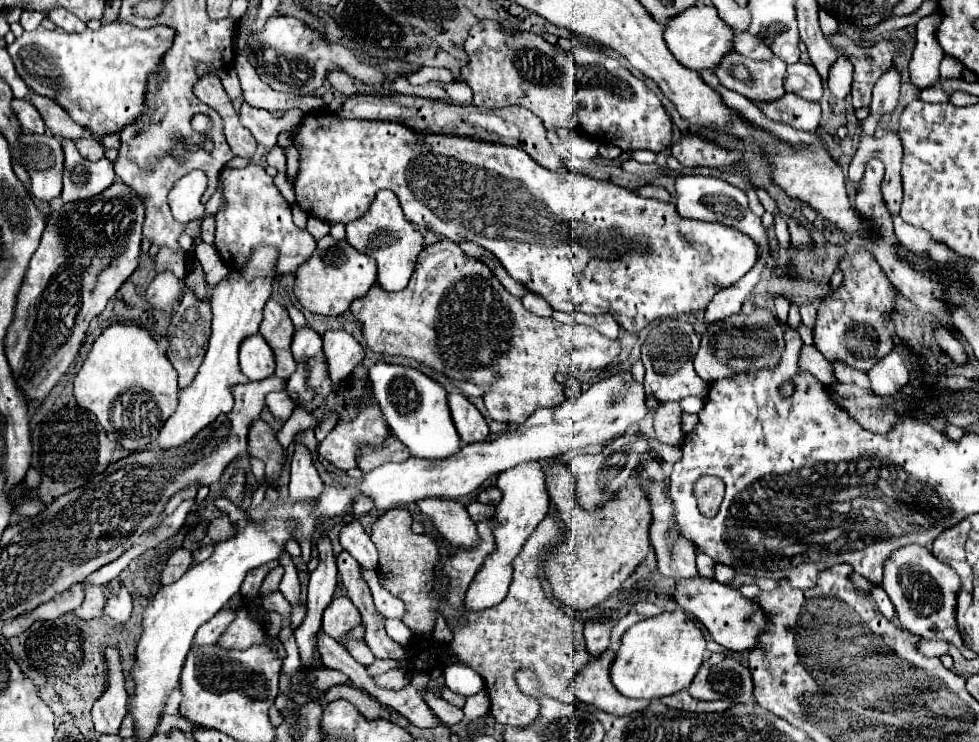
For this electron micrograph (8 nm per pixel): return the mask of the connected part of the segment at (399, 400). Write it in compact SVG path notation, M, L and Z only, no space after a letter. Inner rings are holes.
M375 363L369 369L369 383L393 435L409 449L411 457L437 461L449 459L461 451L461 441L447 407L447 393L439 383L417 369L387 363Z

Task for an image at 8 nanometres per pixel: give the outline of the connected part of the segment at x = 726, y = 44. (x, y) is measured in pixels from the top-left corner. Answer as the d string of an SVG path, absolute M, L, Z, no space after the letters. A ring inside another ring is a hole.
M697 3L689 9L677 13L675 17L671 17L665 25L663 37L665 37L669 51L681 65L685 65L687 69L693 69L693 71L701 71L701 69L713 69L719 63L719 59L731 51L733 31L719 19L717 9L713 5Z

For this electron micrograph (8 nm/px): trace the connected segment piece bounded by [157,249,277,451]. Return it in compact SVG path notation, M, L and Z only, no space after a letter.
M257 249L245 265L243 271L233 271L231 279L219 281L211 291L211 309L213 309L213 329L205 359L193 379L193 383L179 391L179 405L175 413L165 421L159 433L159 449L179 449L189 443L201 429L217 419L221 413L229 413L233 409L233 393L231 387L237 383L247 383L249 379L239 371L239 347L249 337L259 333L259 325L263 319L263 307L271 295L273 273L269 273L269 265L273 263L273 249Z

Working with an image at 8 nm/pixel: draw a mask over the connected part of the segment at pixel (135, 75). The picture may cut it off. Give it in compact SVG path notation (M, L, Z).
M115 21L97 31L85 29L83 33L47 31L39 27L23 33L5 49L31 91L55 99L69 111L73 121L93 131L99 139L117 133L121 125L137 119L143 109L147 75L155 71L155 65L161 61L169 43L173 43L173 37L173 29L165 25L137 29Z

